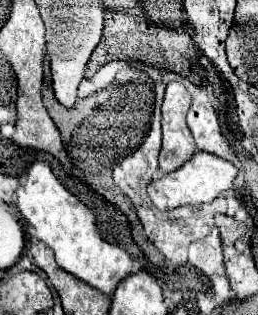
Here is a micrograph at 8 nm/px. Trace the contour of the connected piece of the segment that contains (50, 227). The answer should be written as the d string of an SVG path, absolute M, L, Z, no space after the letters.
M35 161L29 167L25 181L17 189L17 209L25 219L29 237L35 237L51 247L61 269L77 275L81 281L97 287L99 291L111 295L117 283L133 271L131 255L99 235L95 211L63 187L45 161Z

